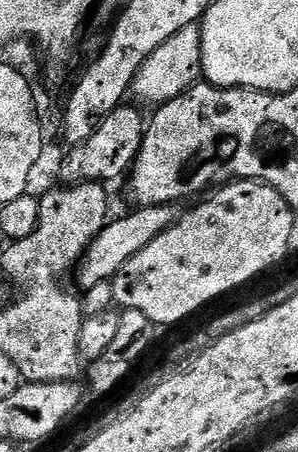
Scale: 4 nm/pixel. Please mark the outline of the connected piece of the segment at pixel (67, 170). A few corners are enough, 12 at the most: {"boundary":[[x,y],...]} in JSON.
{"boundary":[[121,104],[67,151],[59,181],[109,184],[131,171],[146,118]]}

